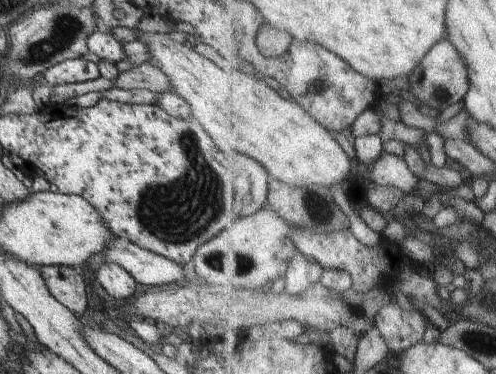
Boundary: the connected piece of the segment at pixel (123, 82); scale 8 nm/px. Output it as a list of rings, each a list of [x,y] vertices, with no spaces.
[[[148,61],[121,72],[118,78],[115,78],[112,82],[114,87],[124,90],[146,88],[146,90],[157,93],[171,90],[169,78]]]

